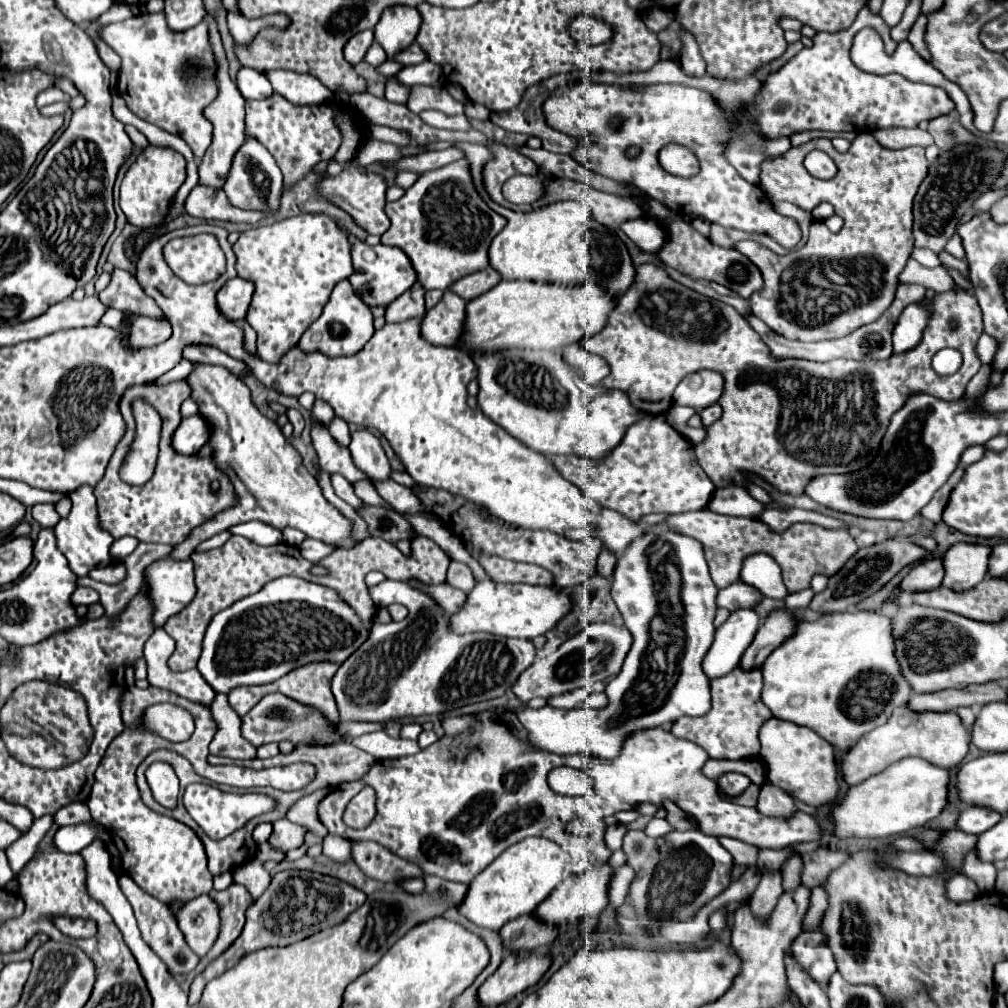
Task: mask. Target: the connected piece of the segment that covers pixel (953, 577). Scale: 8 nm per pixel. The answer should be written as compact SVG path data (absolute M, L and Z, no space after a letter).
M953 544L945 556L945 580L943 586L963 592L977 586L987 576L991 546L985 544Z

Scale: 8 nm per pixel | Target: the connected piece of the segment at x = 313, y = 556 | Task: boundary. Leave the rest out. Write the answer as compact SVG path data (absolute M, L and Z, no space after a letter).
M305 538L301 544L301 555L312 563L319 562L324 558L324 543L313 538Z

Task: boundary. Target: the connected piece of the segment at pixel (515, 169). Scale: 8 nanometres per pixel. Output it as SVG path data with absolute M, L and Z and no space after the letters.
M493 144L491 146L495 158L485 166L483 176L485 176L485 188L489 192L489 196L499 202L501 206L507 206L511 210L523 210L521 206L515 206L511 202L507 202L501 194L501 186L505 184L505 180L509 180L511 176L517 174L539 174L539 168L533 160L521 156L519 152L515 152L513 148L507 148L503 144Z

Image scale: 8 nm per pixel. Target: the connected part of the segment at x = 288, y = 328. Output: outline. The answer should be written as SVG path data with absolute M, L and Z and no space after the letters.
M301 214L281 220L273 226L259 226L247 230L233 244L233 252L237 256L237 274L241 278L253 280L255 284L253 304L249 306L247 322L255 328L257 352L267 362L279 362L279 358L299 342L301 332L305 332L307 326L321 316L321 310L327 304L333 286L353 274L351 244L347 234L323 214Z

